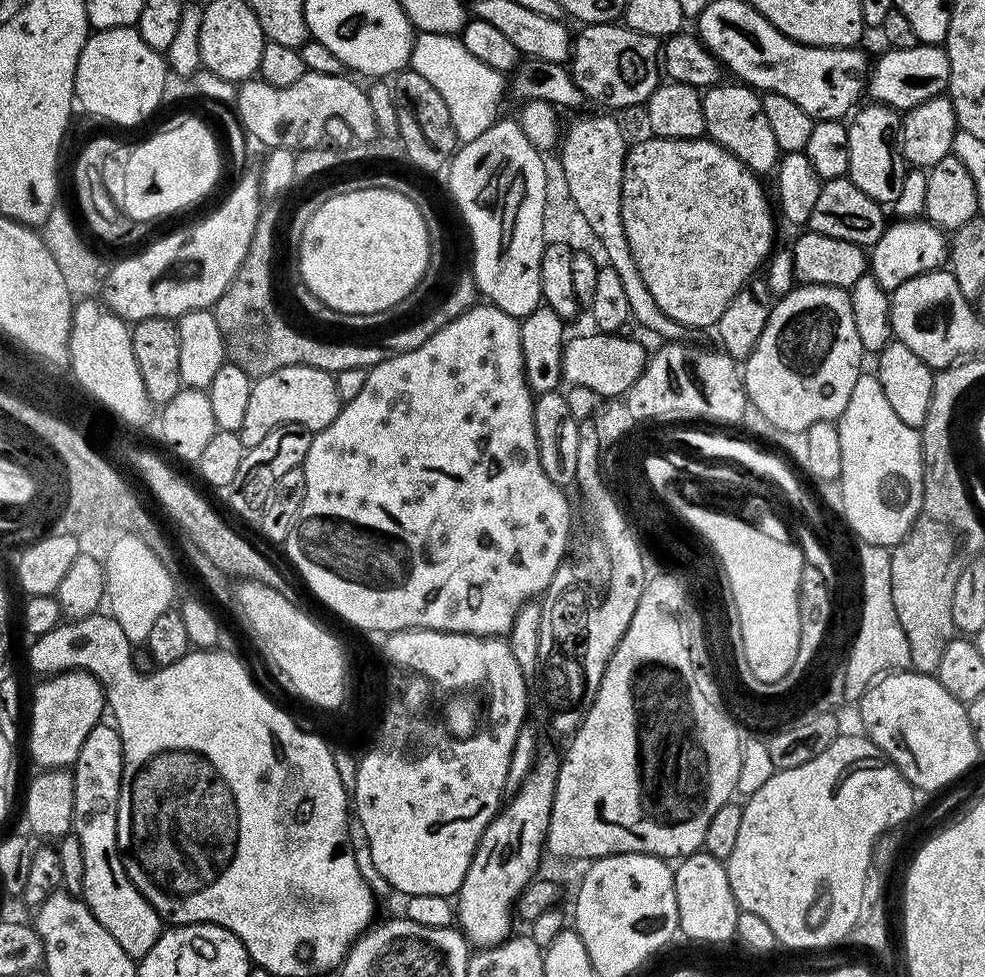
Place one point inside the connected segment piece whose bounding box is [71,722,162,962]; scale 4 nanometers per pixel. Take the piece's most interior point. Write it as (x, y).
(109, 892)

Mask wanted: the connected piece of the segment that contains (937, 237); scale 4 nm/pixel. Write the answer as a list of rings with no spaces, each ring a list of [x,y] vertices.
[[[926,218],[897,219],[895,223],[889,223],[882,238],[878,238],[878,242],[870,248],[870,274],[876,279],[878,286],[882,286],[890,294],[910,278],[920,276],[923,272],[937,271],[947,261],[950,247],[945,233],[935,228]]]

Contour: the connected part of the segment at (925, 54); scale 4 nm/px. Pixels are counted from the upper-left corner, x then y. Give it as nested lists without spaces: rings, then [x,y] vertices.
[[[916,43],[910,50],[898,50],[888,48],[880,57],[875,57],[874,63],[870,68],[870,75],[866,85],[866,92],[875,103],[887,104],[889,108],[897,110],[907,110],[926,102],[930,98],[941,95],[948,87],[950,78],[950,58],[947,51],[938,44]]]

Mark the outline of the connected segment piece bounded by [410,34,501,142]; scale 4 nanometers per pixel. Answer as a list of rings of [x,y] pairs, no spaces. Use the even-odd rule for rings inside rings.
[[[423,34],[415,37],[412,46],[411,71],[422,74],[438,94],[446,101],[446,110],[450,110],[450,122],[454,122],[457,141],[463,142],[478,138],[501,115],[500,104],[492,100],[492,84],[488,80],[476,80],[477,69],[467,54],[459,54],[458,44],[452,38],[429,38]],[[473,68],[473,69],[472,69]],[[500,112],[500,113],[499,113]]]

